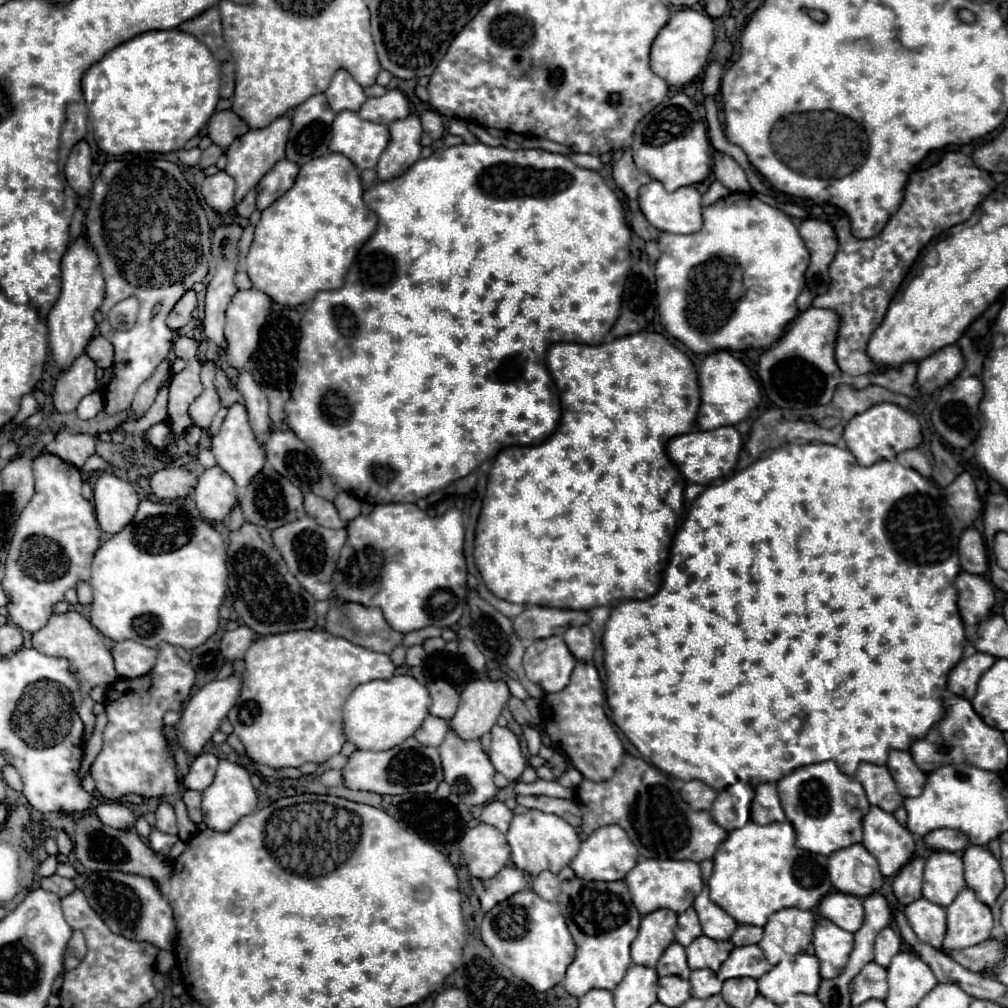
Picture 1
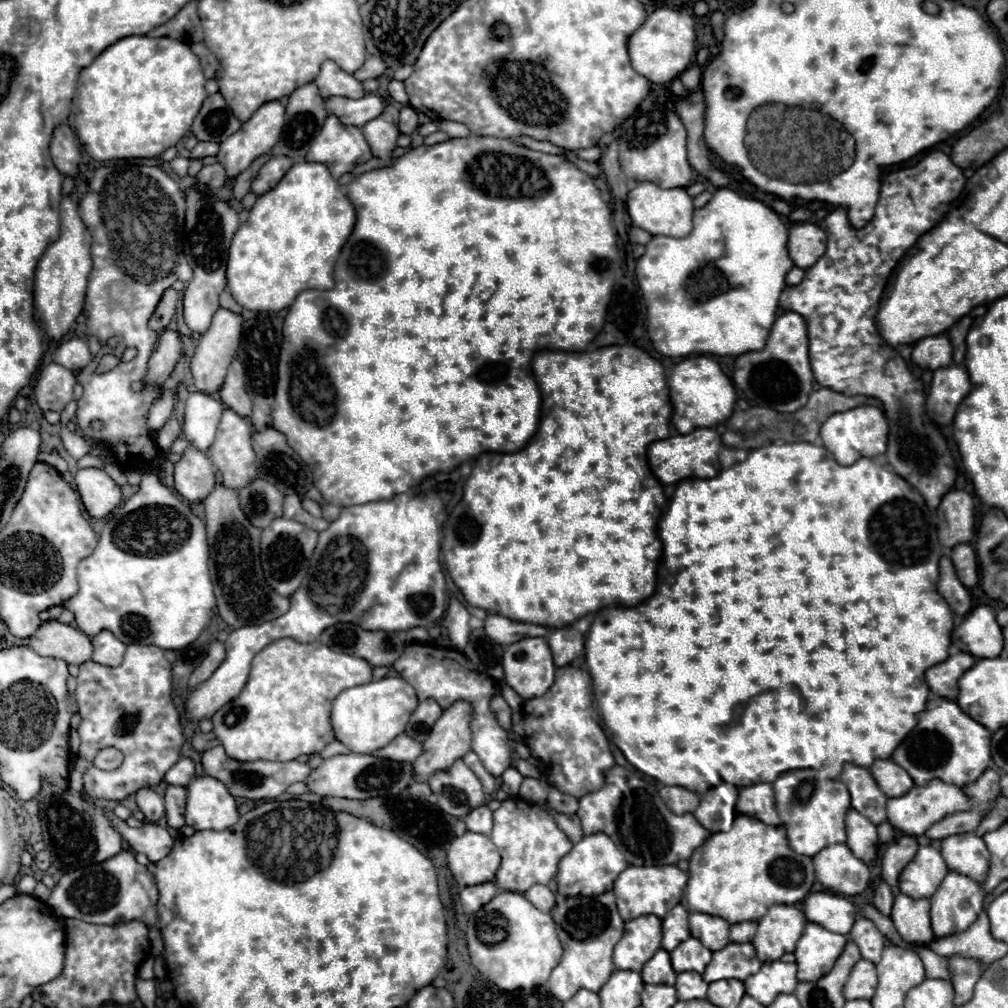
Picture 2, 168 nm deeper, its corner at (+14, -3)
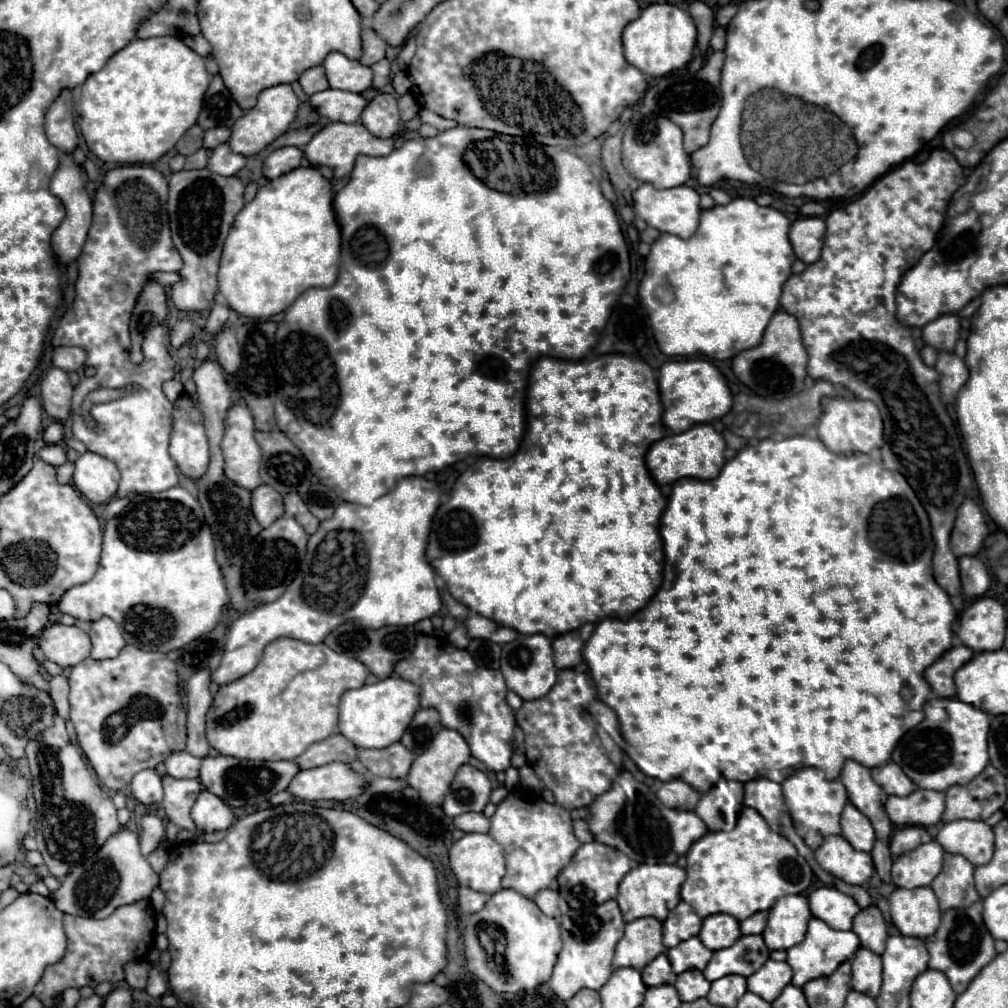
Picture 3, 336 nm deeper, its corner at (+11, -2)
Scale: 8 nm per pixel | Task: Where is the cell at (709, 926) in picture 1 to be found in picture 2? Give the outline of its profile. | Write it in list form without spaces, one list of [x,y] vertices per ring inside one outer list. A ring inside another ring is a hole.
[[[690,911],[690,935],[700,939],[710,951],[718,951],[728,945],[728,929],[730,923],[722,917]]]

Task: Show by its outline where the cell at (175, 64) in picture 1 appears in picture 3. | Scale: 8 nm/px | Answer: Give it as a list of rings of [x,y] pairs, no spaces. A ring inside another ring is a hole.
[[[175,36],[131,40],[95,74],[91,74],[81,88],[79,128],[87,148],[103,162],[113,164],[149,164],[167,154],[177,140],[197,122],[203,106],[203,94],[211,82],[203,58],[185,46]]]

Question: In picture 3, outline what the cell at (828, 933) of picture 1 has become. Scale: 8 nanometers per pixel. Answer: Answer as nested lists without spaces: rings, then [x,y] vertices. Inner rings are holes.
[[[811,918],[805,940],[787,950],[787,964],[793,968],[791,984],[803,986],[809,980],[815,980],[815,978],[821,978],[821,976],[831,976],[837,970],[837,966],[841,962],[849,960],[857,950],[859,950],[859,936],[853,930],[847,930],[847,932],[833,930],[823,920]]]

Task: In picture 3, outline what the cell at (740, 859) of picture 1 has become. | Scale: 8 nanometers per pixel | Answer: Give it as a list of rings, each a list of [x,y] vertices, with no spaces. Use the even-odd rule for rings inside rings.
[[[743,808],[737,820],[737,826],[729,832],[707,832],[691,850],[687,852],[687,880],[681,886],[681,898],[701,916],[707,918],[711,914],[731,914],[739,922],[749,918],[755,912],[769,910],[777,898],[787,894],[801,894],[811,884],[813,872],[807,864],[807,860],[795,850],[795,846],[781,834],[775,834],[767,822],[763,822],[763,816],[757,810]]]

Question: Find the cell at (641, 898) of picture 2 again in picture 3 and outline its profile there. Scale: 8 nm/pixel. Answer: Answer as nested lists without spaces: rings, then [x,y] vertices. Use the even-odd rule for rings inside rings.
[[[639,864],[635,866],[631,872],[625,874],[623,882],[619,884],[619,896],[617,896],[617,904],[621,908],[623,920],[625,922],[633,922],[637,918],[645,918],[645,916],[653,916],[659,918],[659,922],[663,922],[667,918],[667,914],[679,904],[681,896],[681,884],[685,882],[685,870],[679,868],[677,864]]]

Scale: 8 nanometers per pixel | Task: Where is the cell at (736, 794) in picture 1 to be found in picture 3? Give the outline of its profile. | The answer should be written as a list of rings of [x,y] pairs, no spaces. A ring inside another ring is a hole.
[[[721,778],[709,794],[701,796],[695,814],[699,814],[710,831],[732,830],[743,808],[743,797],[743,783]]]

